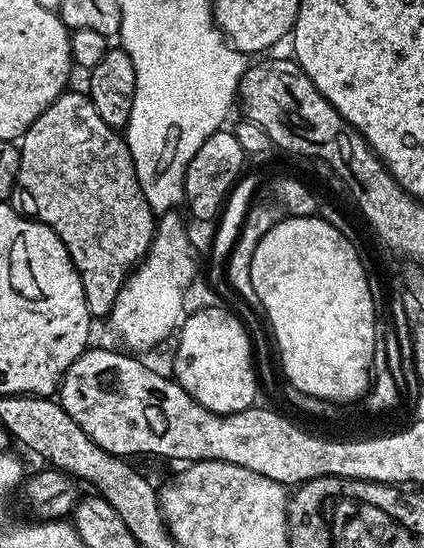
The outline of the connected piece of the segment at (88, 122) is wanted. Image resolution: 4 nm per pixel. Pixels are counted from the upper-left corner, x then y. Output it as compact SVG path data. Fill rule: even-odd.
M66 90L50 107L42 110L40 117L20 137L18 184L28 191L36 207L35 219L54 230L66 246L78 270L78 278L82 278L88 312L94 318L104 318L112 311L122 286L148 253L152 235L156 233L158 216L150 202L146 202L146 194L142 194L127 139L117 129L102 122L102 114L94 110L92 101L83 91L72 91Z

